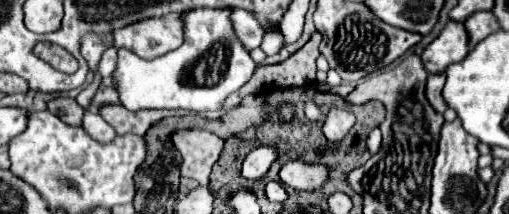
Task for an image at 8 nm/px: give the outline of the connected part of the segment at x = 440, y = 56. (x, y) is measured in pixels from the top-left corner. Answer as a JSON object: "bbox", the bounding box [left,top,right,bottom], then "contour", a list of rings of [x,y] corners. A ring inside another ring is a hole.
{"bbox":[423,22,469,74],"contour":[[[449,22],[443,32],[425,48],[423,64],[429,74],[445,72],[451,62],[461,62],[469,52],[469,36],[463,22]]]}

